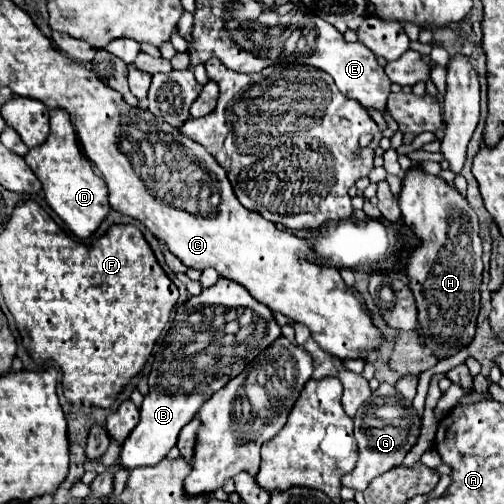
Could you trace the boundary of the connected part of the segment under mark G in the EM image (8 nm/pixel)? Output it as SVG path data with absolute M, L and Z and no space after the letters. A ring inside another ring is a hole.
M380 386L374 394L372 394L372 402L370 406L364 404L356 418L354 418L354 436L356 436L356 442L358 442L358 464L356 468L346 474L342 478L342 484L348 486L348 488L354 488L354 490L366 490L366 486L380 474L392 470L394 466L402 464L404 456L410 452L410 448L416 444L418 440L418 434L420 434L420 418L416 416L416 412L410 408L410 406L402 406L398 404L400 398L396 396L396 392L392 392L392 386ZM386 404L396 404L400 408L400 418L398 420L384 420L384 418L378 418L376 412L372 412L376 406L386 406Z

